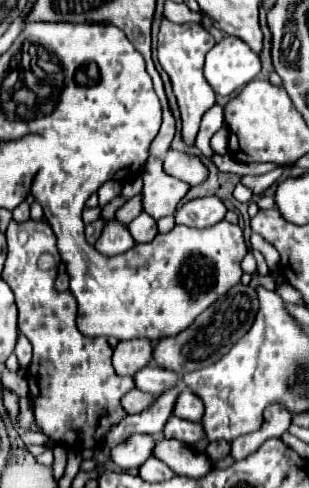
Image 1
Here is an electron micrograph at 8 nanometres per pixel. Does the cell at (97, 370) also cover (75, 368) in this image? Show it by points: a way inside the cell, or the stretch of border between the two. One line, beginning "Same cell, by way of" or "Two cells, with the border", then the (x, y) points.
Same cell, by way of (86, 372)

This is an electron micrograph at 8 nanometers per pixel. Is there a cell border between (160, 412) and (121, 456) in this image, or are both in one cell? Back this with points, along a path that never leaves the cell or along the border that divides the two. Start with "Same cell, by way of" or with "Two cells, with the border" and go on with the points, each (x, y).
Two cells, with the border (111, 447), (117, 446), (120, 442), (124, 442), (124, 440), (127, 440), (130, 436), (133, 436), (134, 434), (155, 435)

